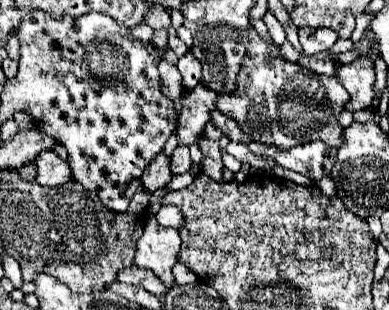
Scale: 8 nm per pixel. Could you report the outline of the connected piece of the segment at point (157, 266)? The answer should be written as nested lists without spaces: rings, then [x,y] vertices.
[[[148,214],[144,234],[138,240],[138,250],[134,264],[152,270],[166,286],[174,284],[172,266],[180,256],[180,236],[174,228],[164,228],[158,224],[156,214]]]

